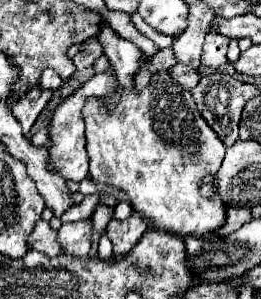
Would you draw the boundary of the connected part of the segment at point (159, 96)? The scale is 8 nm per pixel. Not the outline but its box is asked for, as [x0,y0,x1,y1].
[83,27,225,237]

